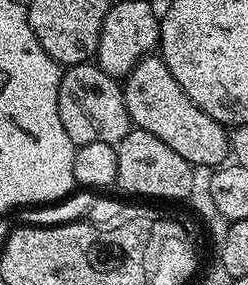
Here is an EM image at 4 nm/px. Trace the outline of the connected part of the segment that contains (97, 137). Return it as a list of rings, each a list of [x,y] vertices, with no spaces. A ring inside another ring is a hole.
[[[95,63],[69,65],[61,72],[58,87],[58,115],[62,115],[62,127],[66,127],[66,135],[70,135],[76,146],[86,143],[110,143],[117,146],[134,127],[126,111],[126,99],[121,82],[115,77],[106,75],[106,71],[102,71]]]

